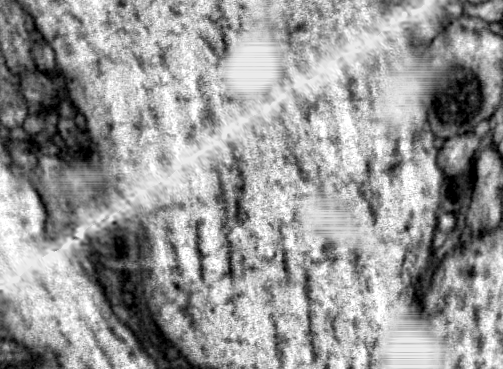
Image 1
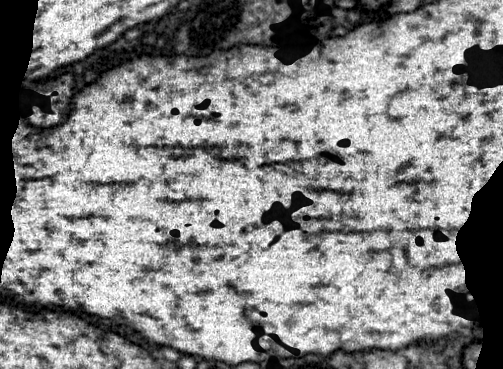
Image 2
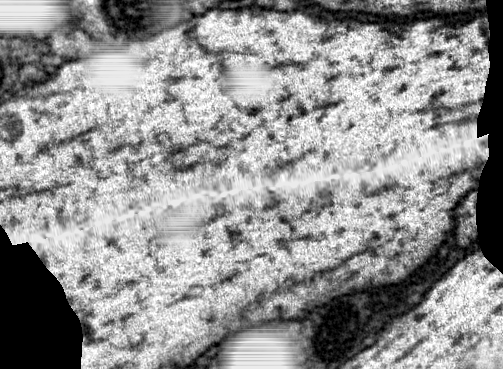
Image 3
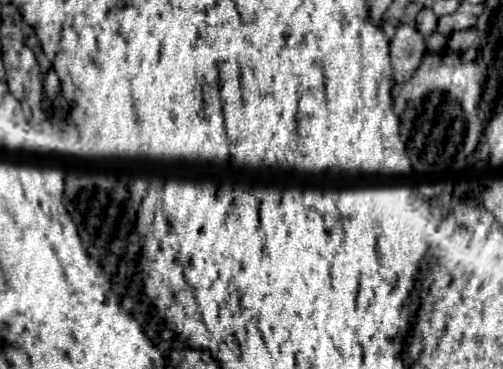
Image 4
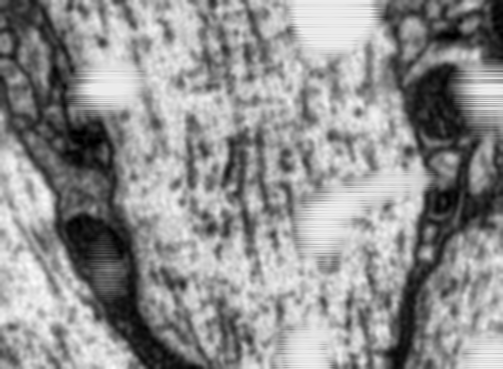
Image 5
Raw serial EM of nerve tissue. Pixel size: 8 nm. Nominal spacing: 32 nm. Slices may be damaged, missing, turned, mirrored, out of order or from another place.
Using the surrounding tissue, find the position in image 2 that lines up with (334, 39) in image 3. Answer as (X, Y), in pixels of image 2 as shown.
(127, 306)

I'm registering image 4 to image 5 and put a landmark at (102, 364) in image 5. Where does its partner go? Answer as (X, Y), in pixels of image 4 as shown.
(110, 348)

